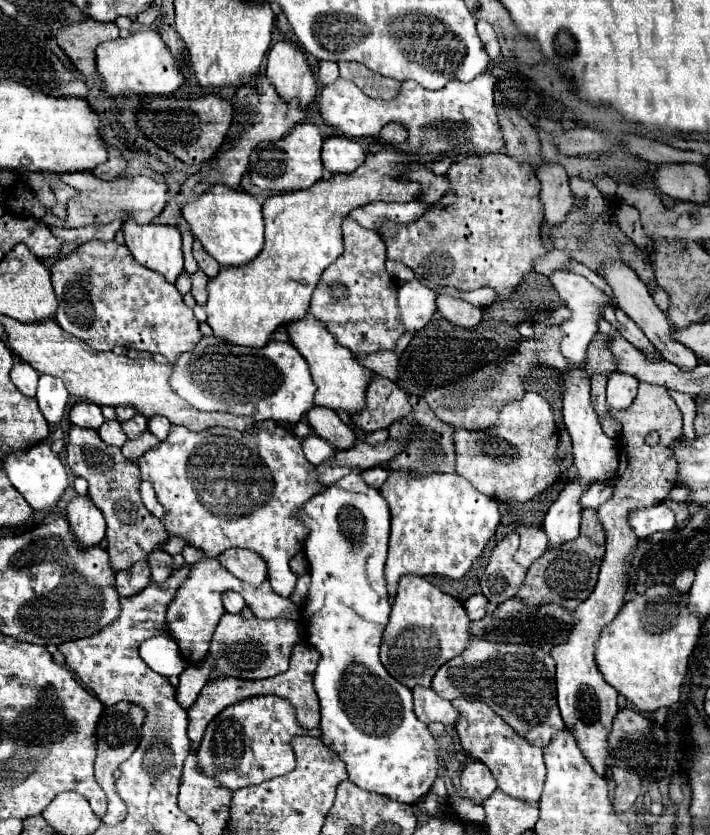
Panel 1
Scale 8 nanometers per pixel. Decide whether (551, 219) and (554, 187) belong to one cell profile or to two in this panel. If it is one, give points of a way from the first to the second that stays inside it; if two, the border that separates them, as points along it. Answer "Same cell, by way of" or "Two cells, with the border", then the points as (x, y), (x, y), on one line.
Same cell, by way of (551, 203)

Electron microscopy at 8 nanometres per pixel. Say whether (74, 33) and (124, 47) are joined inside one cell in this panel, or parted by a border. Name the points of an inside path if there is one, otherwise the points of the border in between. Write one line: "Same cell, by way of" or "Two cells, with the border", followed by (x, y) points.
Two cells, with the border (95, 77), (95, 52), (96, 49), (99, 47), (99, 44), (102, 44), (103, 42), (116, 40), (117, 38), (120, 38), (122, 35)

